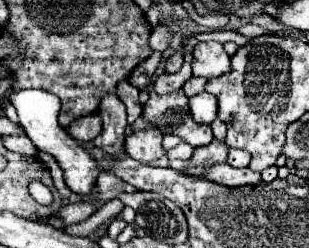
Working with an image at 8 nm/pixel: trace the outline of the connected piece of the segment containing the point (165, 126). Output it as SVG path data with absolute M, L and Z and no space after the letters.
M182 89L166 95L156 95L150 91L150 99L144 105L142 115L162 133L172 133L192 147L208 145L214 139L210 125L200 125L192 119L188 111L188 97Z

